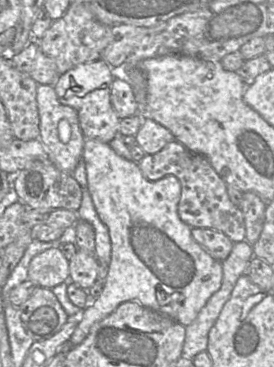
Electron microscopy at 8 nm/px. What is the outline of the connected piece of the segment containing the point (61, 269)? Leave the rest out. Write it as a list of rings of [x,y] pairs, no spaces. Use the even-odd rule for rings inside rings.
[[[59,248],[47,249],[31,260],[28,280],[35,286],[52,289],[69,280],[69,261]]]

